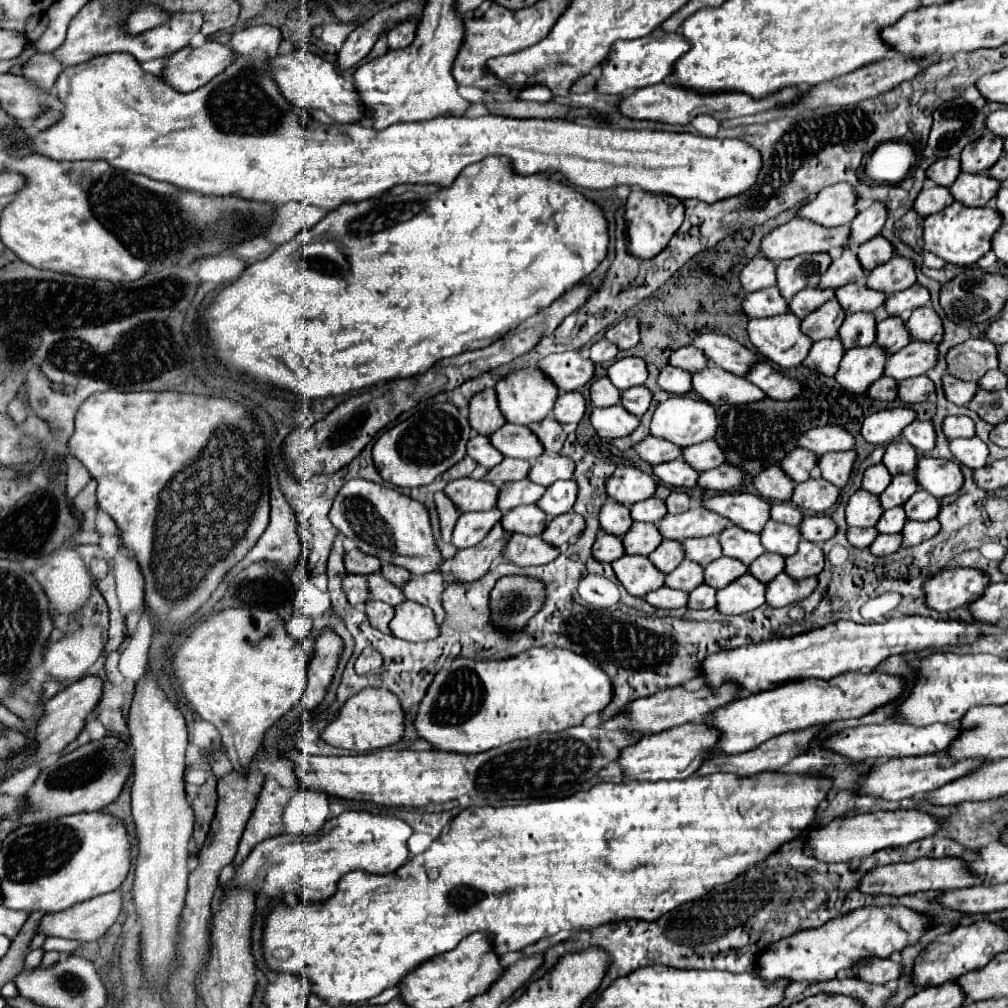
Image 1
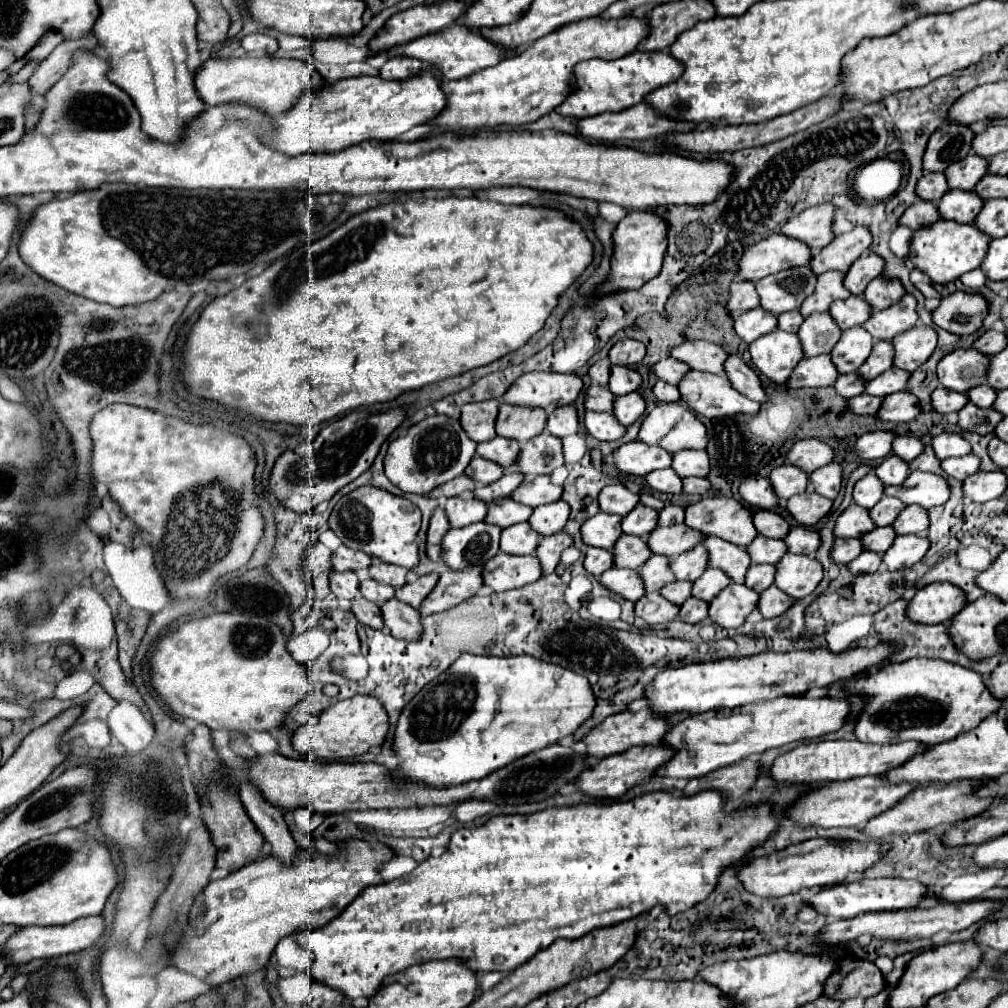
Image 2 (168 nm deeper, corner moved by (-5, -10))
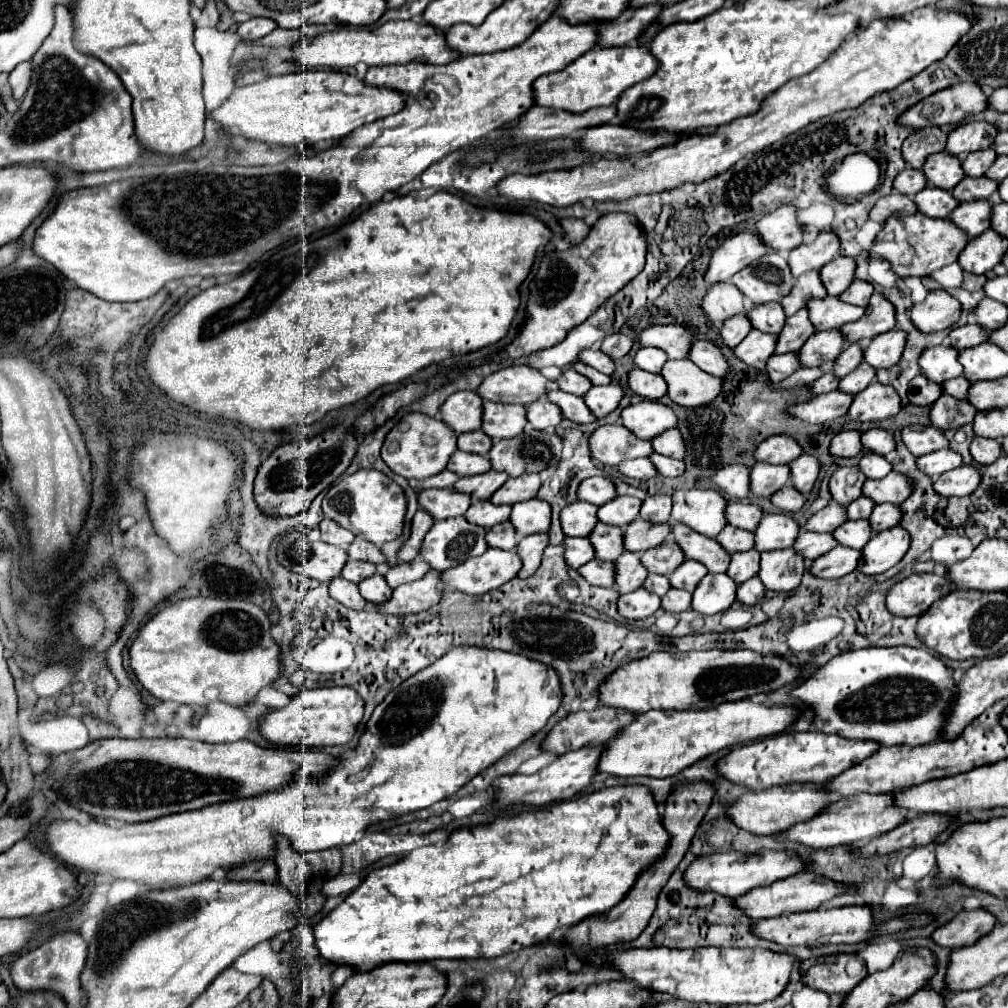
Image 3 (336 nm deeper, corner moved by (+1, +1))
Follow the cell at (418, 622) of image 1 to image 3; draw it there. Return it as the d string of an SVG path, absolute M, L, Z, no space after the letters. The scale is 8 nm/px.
M375 574L375 576L371 576L371 578L367 578L367 580L363 580L359 584L359 592L361 592L361 596L367 602L381 604L381 600L389 600L389 596L391 596L393 590L389 588L389 584L385 584L383 576Z

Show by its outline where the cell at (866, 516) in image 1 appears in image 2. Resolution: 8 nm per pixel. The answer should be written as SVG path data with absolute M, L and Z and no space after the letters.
M853 503L837 517L833 535L835 537L859 537L871 529L875 529L875 523L871 523L869 511Z

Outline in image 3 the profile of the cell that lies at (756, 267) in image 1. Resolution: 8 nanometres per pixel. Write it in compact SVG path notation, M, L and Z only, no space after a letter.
M721 282L709 286L701 306L711 322L723 322L735 314L743 314L743 296L739 288L733 288L733 284Z

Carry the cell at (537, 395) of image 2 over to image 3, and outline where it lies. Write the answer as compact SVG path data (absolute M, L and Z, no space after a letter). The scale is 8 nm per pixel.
M513 364L487 376L483 384L477 388L477 394L483 400L491 400L491 402L527 406L533 400L545 396L549 382L551 382L549 378L545 378L539 370L531 366Z

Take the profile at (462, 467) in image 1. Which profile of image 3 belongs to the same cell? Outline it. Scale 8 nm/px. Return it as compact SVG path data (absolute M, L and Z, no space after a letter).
M451 470L439 472L437 476L431 476L429 480L421 480L421 488L451 488L455 482L459 480L459 476Z

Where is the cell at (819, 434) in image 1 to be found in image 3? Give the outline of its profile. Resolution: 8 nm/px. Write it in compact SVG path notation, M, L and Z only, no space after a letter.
M771 436L765 442L759 444L755 456L761 462L771 462L771 464L789 464L791 460L795 460L797 456L803 454L801 444L791 438L791 436Z

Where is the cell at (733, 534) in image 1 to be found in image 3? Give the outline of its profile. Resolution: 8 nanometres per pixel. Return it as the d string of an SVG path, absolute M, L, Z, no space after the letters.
M673 524L673 530L677 544L683 548L685 558L697 560L709 568L709 572L725 572L729 568L731 554L717 544L715 538L701 536L699 532L693 532L691 528L685 528L685 524Z

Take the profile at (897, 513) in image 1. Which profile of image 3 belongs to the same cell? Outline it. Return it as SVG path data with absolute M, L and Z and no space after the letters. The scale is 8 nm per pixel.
M847 520L833 532L833 536L841 546L861 550L873 536L873 528L869 528L869 520Z

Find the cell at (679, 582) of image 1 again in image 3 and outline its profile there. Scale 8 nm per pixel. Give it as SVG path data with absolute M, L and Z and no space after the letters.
M649 574L643 586L645 586L649 592L657 594L657 596L665 596L665 592L669 592L669 588L671 588L669 578L667 578L667 576L661 576L661 574Z

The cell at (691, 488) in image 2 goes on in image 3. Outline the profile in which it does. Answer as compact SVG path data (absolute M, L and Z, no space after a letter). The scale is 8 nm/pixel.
M651 454L649 456L655 464L655 468L659 470L661 476L667 476L667 478L677 478L685 472L685 462L679 462L679 460L673 460L673 458L665 458L661 454Z

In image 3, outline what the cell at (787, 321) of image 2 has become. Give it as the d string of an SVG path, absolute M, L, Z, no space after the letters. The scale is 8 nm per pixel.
M769 302L769 304L757 304L749 314L749 320L753 328L759 328L761 332L773 332L779 334L781 328L785 326L785 310L781 308L779 302Z

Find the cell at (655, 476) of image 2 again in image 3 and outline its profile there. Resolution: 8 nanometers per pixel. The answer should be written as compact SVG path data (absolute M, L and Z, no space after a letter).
M635 458L635 460L627 460L619 464L619 470L635 480L649 480L655 478L659 472L653 468L653 464L647 458Z

